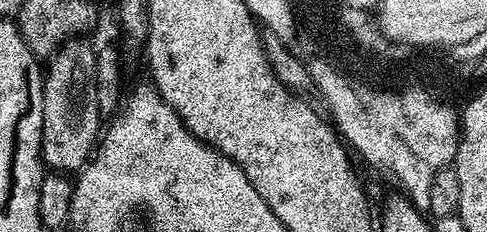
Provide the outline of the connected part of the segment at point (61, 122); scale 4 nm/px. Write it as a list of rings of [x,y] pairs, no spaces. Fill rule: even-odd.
[[[73,37],[62,44],[60,50],[51,56],[52,64],[46,67],[44,75],[40,149],[43,162],[56,173],[79,172],[93,154],[102,131],[102,116],[96,100],[97,52],[92,51],[91,45],[82,40]]]

